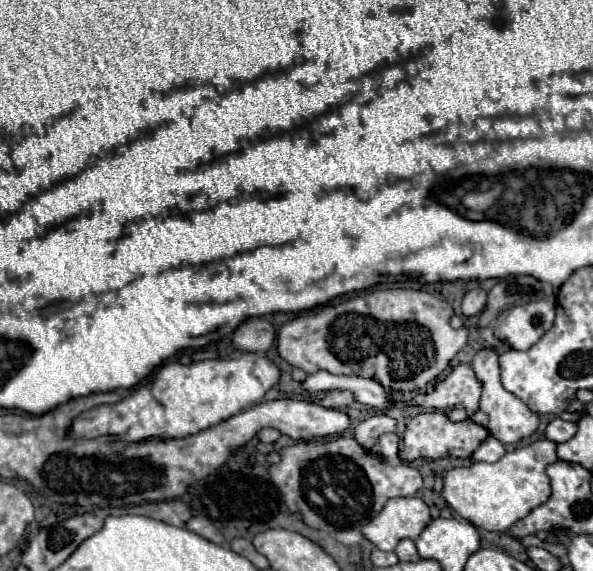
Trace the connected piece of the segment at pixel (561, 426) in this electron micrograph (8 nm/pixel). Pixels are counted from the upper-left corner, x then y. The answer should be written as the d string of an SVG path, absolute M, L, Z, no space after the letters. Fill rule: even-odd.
M553 418L549 424L547 424L547 430L545 430L545 436L553 442L565 442L569 440L573 434L577 432L577 424L575 422L567 422L567 420L561 420L561 418Z

